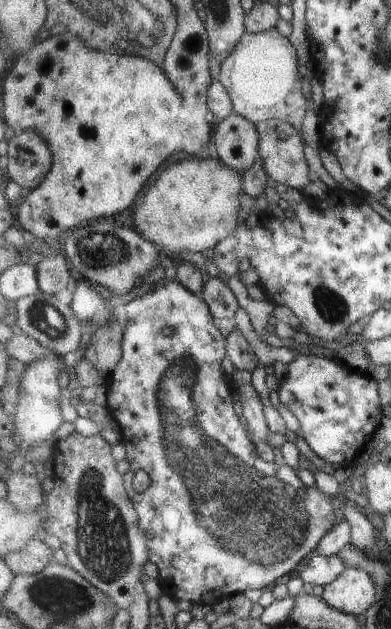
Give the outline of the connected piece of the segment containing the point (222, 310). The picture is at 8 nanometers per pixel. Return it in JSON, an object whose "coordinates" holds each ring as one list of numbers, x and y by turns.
{"coordinates":[[210,278,204,286,203,300,210,306,215,318,228,320,240,312,240,302,234,290,221,278]]}

